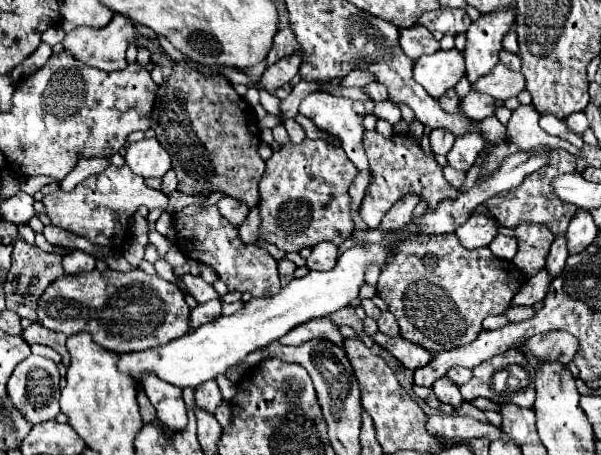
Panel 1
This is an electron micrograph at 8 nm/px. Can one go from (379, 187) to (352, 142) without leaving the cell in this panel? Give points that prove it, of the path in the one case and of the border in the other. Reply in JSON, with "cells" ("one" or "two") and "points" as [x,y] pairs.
{"cells":"two","points":[[366,131],[363,145],[368,157],[372,177],[365,196],[361,201],[359,215],[366,223],[368,229]]}

